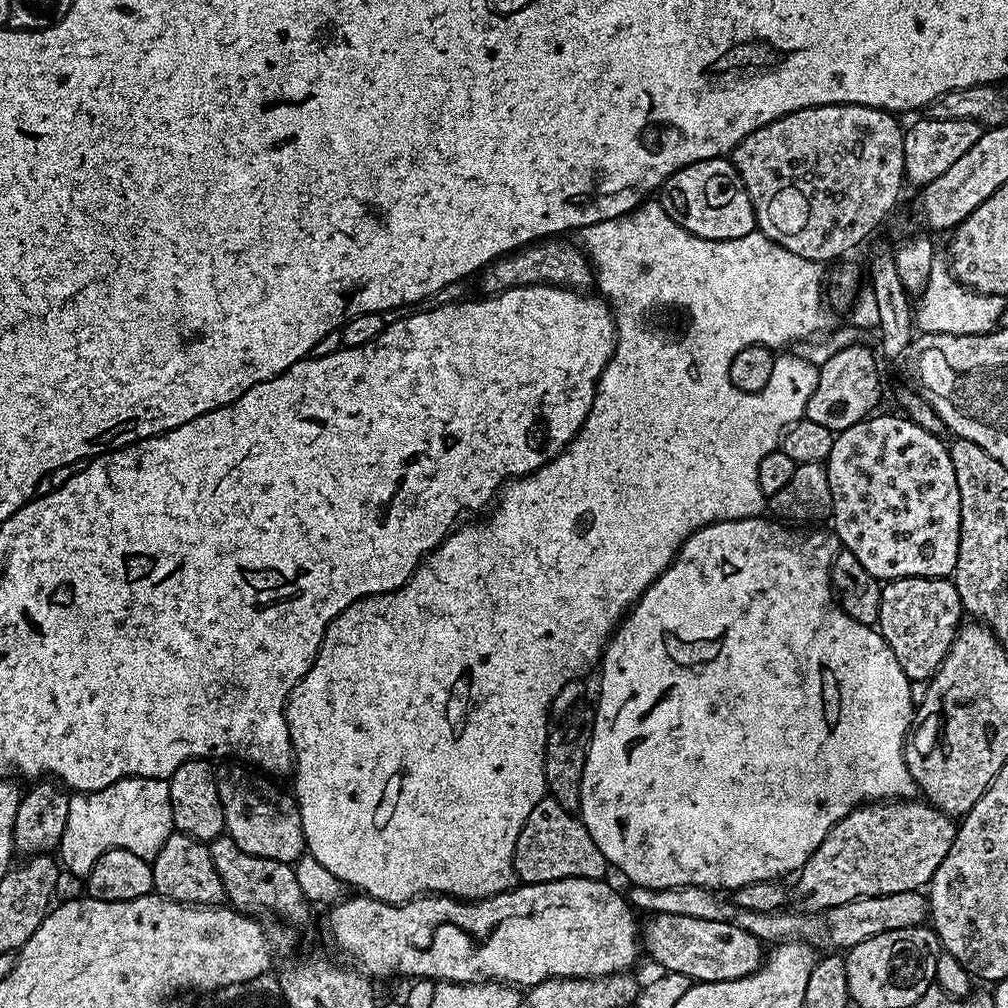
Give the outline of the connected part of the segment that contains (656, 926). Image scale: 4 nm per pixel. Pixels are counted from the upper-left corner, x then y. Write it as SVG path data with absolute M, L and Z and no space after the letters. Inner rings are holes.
M682 914L649 915L642 924L642 948L652 955L656 964L661 964L664 972L686 974L689 981L705 984L706 982L730 982L754 974L766 956L765 945L754 934L742 930L730 922L706 922L706 918L682 918Z

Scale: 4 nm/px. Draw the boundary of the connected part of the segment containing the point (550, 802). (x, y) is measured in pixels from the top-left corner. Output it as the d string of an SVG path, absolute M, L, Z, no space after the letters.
M551 798L538 802L538 806L530 810L530 818L526 818L522 834L518 834L512 868L520 884L554 882L562 878L603 880L609 875L607 872L610 872L607 858L602 850L598 850L594 838L590 838L579 815L567 812Z

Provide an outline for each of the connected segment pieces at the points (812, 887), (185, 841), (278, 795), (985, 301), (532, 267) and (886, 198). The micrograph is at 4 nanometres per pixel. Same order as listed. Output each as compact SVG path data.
M920 798L862 804L846 814L846 818L839 820L828 831L826 838L822 838L818 850L810 854L795 877L796 889L793 887L790 892L791 907L798 912L823 914L829 908L837 908L846 902L854 902L867 896L920 892L934 878L934 870L942 866L942 858L950 854L957 827L957 821L953 817Z
M173 830L168 833L166 842L162 842L162 850L158 850L150 863L155 895L193 906L220 906L225 903L222 878L218 878L214 858L210 858L210 850L205 841L195 840L192 836Z
M224 762L216 768L216 785L218 786L218 798L222 802L222 814L224 815L224 830L246 854L254 854L258 858L274 858L278 862L286 862L295 865L296 861L305 855L306 845L304 831L302 830L302 818L300 808L296 804L295 795L291 791L283 792L276 783L267 775L257 774L244 766L231 768L231 763Z
M937 258L923 292L919 293L914 308L914 324L920 332L977 336L996 331L1000 323L999 311L1005 306L1005 297L982 294L957 282L952 276L952 269L943 259Z
M548 238L535 246L525 246L506 256L493 260L483 269L485 293L495 294L508 288L521 288L527 284L554 284L573 290L587 289L587 284L594 279L592 261L584 255L584 249L575 243L567 244L564 238Z
M827 104L817 108L803 108L797 112L786 114L742 138L738 146L730 153L730 159L742 182L746 186L746 194L750 194L750 202L754 206L756 226L759 232L766 234L778 246L790 250L790 254L798 254L802 258L829 262L839 256L847 254L851 248L856 248L888 215L892 207L900 200L900 187L905 187L904 179L904 128L899 124L897 117L890 112L884 112L881 108L870 106L858 106L857 104Z

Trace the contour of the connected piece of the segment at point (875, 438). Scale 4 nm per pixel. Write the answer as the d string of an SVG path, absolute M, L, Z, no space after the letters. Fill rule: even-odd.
M873 414L867 420L850 426L836 436L834 446L826 461L830 478L830 498L832 499L831 527L834 529L836 537L840 539L841 545L852 551L854 558L858 558L858 562L862 562L862 566L866 566L866 570L870 570L870 574L875 580L887 582L907 576L951 577L956 570L958 546L960 545L960 499L958 498L958 482L954 478L954 462L950 462L948 444L940 441L941 437L937 433L922 430L922 426L918 426L903 414L880 415Z

